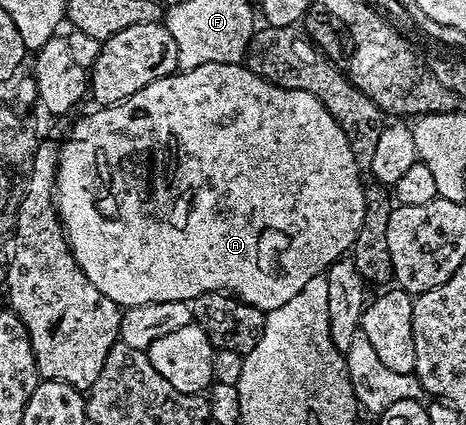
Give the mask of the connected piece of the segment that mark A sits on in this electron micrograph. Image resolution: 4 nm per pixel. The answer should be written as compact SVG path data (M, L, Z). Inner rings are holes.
M209 63L208 65L200 65L199 67L194 67L191 71L179 70L177 73L172 75L166 75L162 79L157 79L152 81L146 87L137 90L136 93L131 95L131 97L121 99L118 103L105 104L96 108L94 111L82 116L72 127L68 139L59 146L58 155L58 167L57 175L54 181L54 207L58 213L59 221L62 223L62 228L65 231L65 236L70 244L70 249L72 254L74 254L75 261L79 265L84 273L84 277L96 285L97 289L100 289L104 293L105 297L110 297L118 306L122 309L128 307L135 307L136 305L146 305L152 301L180 301L185 303L191 299L196 298L200 293L205 291L225 291L227 293L233 293L237 298L243 299L248 305L253 307L259 307L260 310L267 313L280 309L281 307L290 304L293 299L298 297L300 289L304 289L304 285L308 285L308 281L313 275L322 275L327 269L325 267L330 267L342 254L349 252L353 248L356 237L360 233L362 228L362 222L364 221L364 213L366 212L366 192L364 190L364 182L358 174L360 174L360 168L358 162L354 159L354 154L352 149L348 145L348 137L344 133L344 129L340 129L340 125L332 117L332 113L328 113L328 109L324 109L324 105L316 97L312 97L312 93L307 91L297 91L296 89L284 89L280 85L275 83L269 83L264 77L260 77L254 71L251 71L249 67L243 65L242 63ZM174 121L200 121L200 123L206 123L206 135L210 137L210 141L206 145L212 145L212 159L206 157L206 171L198 171L198 183L194 183L194 187L190 187L190 193L184 189L186 185L192 185L190 181L182 185L182 189L178 187L166 187L168 191L164 193L162 189L164 187L153 187L153 182L158 182L158 173L160 167L164 166L163 163L156 163L156 157L162 159L164 155L164 143L168 143L170 139L170 129L176 129L174 127Z

